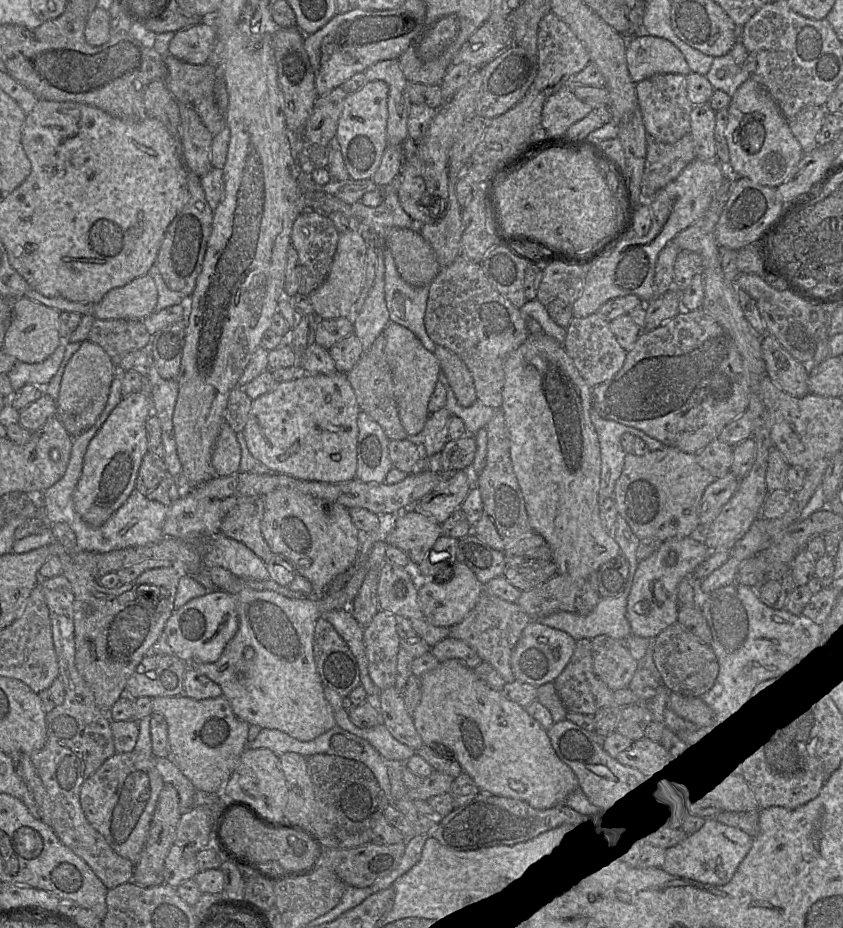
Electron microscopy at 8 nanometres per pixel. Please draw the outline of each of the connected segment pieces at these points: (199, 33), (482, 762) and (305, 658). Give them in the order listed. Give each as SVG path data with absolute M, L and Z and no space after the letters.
M212 17L175 32L169 54L191 64L206 63L214 47L216 32Z
M458 659L442 662L420 676L421 700L412 714L417 732L425 745L436 747L454 758L480 792L521 800L539 810L564 804L568 795L578 788L573 770L560 760L541 724L526 709L506 698L501 691L490 688Z
M219 566L211 567L206 571L217 589L235 597L239 627L218 660L187 663L187 668L194 667L199 673L217 683L235 716L250 725L257 725L261 729L280 730L302 742L311 741L337 725L331 705L325 698L324 685L318 674L313 654L315 625L318 617L321 616L315 597L295 599L271 590L254 590L246 585L245 580Z

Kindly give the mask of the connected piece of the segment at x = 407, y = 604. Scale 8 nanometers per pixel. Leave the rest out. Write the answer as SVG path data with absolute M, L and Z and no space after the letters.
M386 559L379 572L377 584L377 598L379 608L389 610L393 614L400 614L409 619L413 629L419 636L432 647L441 639L449 636L450 627L435 626L430 624L424 617L418 602L418 575L414 567L403 567Z

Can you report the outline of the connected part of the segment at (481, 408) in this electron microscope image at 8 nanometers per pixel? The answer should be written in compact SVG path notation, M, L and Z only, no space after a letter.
M442 371L438 376L438 381L440 381L447 390L445 407L452 415L457 416L464 422L467 434L474 435L477 431L486 427L496 409L485 406L478 400L469 407L463 407L457 402L455 394Z

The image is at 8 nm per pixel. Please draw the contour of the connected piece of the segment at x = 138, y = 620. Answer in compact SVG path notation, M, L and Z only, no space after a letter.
M54 541L48 545L52 554L57 555L63 563L63 575L69 580L73 594L73 621L75 639L75 665L80 675L94 694L100 710L108 714L115 702L125 695L125 686L129 677L145 657L146 651L163 633L165 624L174 608L174 597L182 569L178 566L147 569L131 582L107 588L88 572L84 571L71 559L71 553L60 543Z

